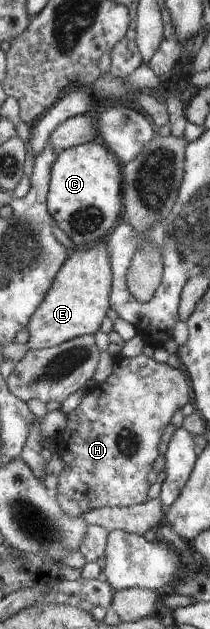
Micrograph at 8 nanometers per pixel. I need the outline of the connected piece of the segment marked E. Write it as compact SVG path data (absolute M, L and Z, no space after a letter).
M106 239L92 245L77 247L58 270L46 298L27 325L30 339L28 349L48 349L85 335L96 335L111 308L113 282L110 252Z

